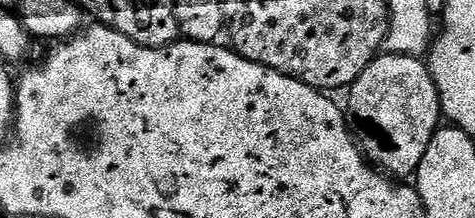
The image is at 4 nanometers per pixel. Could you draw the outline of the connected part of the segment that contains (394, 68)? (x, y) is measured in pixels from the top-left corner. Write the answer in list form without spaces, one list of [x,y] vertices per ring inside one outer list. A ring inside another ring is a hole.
[[[382,52],[367,67],[367,71],[359,75],[354,85],[349,86],[347,96],[349,96],[347,113],[355,126],[355,140],[361,146],[362,153],[386,174],[397,179],[412,178],[423,155],[427,155],[427,147],[431,147],[433,134],[437,132],[443,121],[439,91],[435,87],[435,79],[429,74],[428,64],[421,57],[409,57],[405,53]]]

